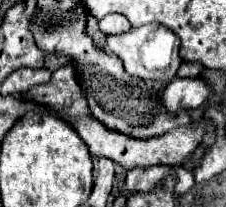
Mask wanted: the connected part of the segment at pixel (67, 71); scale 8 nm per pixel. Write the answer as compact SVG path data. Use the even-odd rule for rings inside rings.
M65 64L59 70L53 72L51 80L47 84L41 86L33 86L31 90L27 90L25 94L19 94L23 98L29 98L29 102L35 102L39 106L47 106L49 110L53 110L61 120L65 120L67 124L73 126L73 130L79 134L79 138L87 144L89 152L93 156L99 158L109 158L117 164L121 164L125 170L133 170L133 168L149 168L149 166L173 166L177 162L183 162L195 148L197 144L201 144L201 138L205 134L205 124L187 124L187 126L179 126L163 136L157 138L149 138L149 140L137 140L137 138L129 138L125 134L117 134L107 130L89 110L85 94L75 78L75 70L73 64Z

